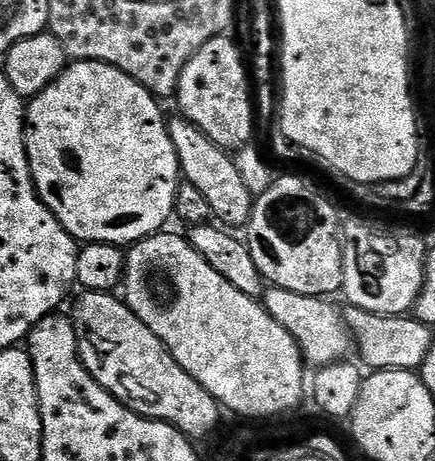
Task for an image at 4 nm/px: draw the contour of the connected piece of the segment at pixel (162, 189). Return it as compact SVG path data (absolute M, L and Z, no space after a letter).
M74 61L67 66L66 70L59 75L56 81L48 84L39 95L29 100L26 107L26 152L30 162L30 172L34 178L34 187L38 191L38 198L64 225L68 234L87 243L116 243L119 245L133 245L141 239L147 239L149 235L157 235L163 230L162 227L169 221L170 215L175 214L174 202L178 196L178 185L180 182L180 168L178 165L178 154L172 145L172 137L166 128L168 119L160 108L159 100L150 94L144 85L140 85L132 77L128 77L120 69L116 69L107 63L96 61Z

